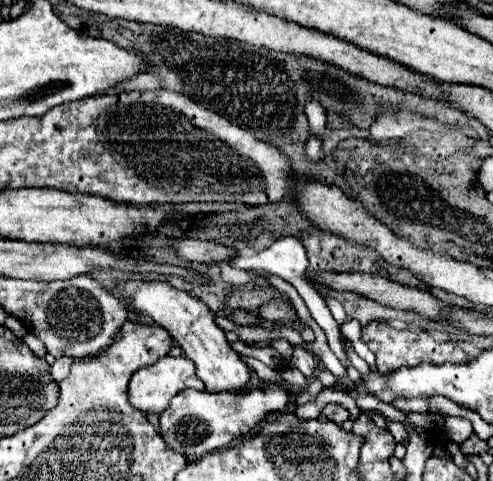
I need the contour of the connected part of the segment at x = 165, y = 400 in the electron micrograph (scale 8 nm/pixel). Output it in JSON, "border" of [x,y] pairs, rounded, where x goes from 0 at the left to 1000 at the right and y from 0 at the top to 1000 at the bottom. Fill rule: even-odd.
{"border":[[[333,740],[325,744],[316,757],[284,765],[264,798],[260,798],[260,815],[264,815],[264,840],[300,861],[316,861],[325,865],[325,857],[333,857],[333,848],[341,848],[349,823],[357,823],[361,815],[369,815],[373,807],[398,807],[398,811],[414,811],[414,794],[389,773],[389,748],[381,748],[377,740],[365,744],[349,744],[349,740]]]}

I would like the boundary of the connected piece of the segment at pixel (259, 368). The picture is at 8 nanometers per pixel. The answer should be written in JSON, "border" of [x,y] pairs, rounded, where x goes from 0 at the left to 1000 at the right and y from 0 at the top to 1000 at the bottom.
{"border":[[[501,740],[489,742],[495,753],[515,769],[527,788],[538,790],[542,796],[554,796],[554,798],[576,798],[576,792],[570,784],[570,778],[564,769],[556,769],[529,751]]]}

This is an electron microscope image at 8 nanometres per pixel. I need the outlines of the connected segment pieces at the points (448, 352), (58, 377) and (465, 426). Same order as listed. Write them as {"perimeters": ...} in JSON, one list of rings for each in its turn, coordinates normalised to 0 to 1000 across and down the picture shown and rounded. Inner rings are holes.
{"perimeters":[[[[751,669],[734,682],[734,703],[751,719],[751,728],[767,744],[767,769],[775,778],[799,773],[815,761],[848,761],[856,753],[876,753],[876,757],[901,757],[901,753],[921,753],[937,757],[949,753],[953,744],[929,723],[925,711],[880,711],[880,703],[852,682],[828,682],[828,686],[803,686],[787,669]]],[[[178,740],[166,744],[118,744],[105,761],[101,761],[101,773],[105,773],[105,786],[114,790],[114,794],[126,794],[134,782],[138,782],[138,773],[142,773],[142,761],[152,753],[189,748],[193,740]]],[[[909,865],[901,894],[913,915],[949,915],[957,906],[957,881],[945,869],[921,869]]]]}

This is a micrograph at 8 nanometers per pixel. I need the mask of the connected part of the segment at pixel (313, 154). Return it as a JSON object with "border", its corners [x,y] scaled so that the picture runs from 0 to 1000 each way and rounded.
{"border":[[[633,279],[625,287],[625,295],[621,295],[621,324],[633,328],[633,333],[645,333],[649,328],[649,316],[653,316],[653,287]]]}

